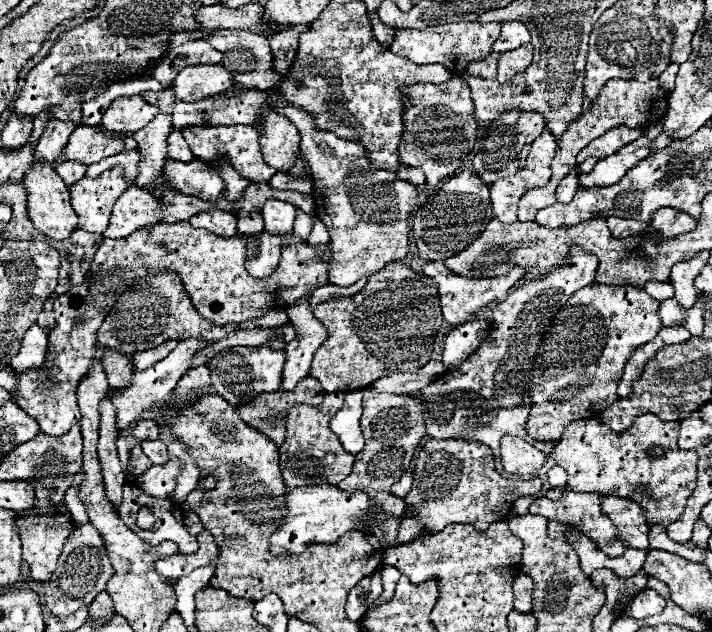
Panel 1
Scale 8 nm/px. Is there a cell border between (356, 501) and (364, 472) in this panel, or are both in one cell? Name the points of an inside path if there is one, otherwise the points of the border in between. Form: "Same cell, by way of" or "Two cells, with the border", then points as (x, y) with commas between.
Two cells, with the border (338, 485), (341, 490), (346, 490), (347, 492), (359, 490), (366, 492), (370, 496), (372, 503), (380, 506), (386, 512), (386, 515), (403, 515)

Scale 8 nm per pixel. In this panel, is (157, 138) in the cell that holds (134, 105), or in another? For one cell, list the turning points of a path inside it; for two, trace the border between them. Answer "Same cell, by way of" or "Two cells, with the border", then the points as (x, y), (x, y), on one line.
Two cells, with the border (133, 135), (135, 132), (141, 131), (141, 128), (145, 128), (145, 126), (149, 124), (149, 122), (153, 120), (153, 118), (158, 113), (161, 112)

